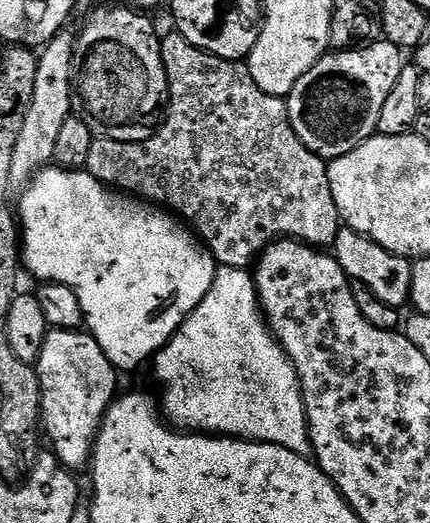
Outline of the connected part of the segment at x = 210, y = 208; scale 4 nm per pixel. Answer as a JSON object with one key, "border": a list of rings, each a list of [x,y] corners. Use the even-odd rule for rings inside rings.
{"border":[[[169,31],[168,34],[163,34],[160,50],[162,51],[162,59],[164,60],[164,66],[166,67],[166,75],[168,76],[168,91],[170,94],[170,104],[168,106],[167,114],[160,126],[156,130],[156,134],[149,139],[149,141],[137,141],[135,143],[131,141],[115,141],[109,137],[97,136],[93,140],[92,146],[90,147],[90,159],[86,166],[87,172],[91,173],[92,176],[97,177],[102,184],[109,186],[117,191],[123,191],[133,197],[139,197],[149,203],[155,203],[161,207],[167,206],[173,214],[179,215],[191,228],[194,230],[197,237],[208,246],[210,252],[212,252],[212,258],[216,261],[217,266],[220,267],[234,267],[235,269],[248,269],[249,267],[255,266],[259,256],[268,248],[269,245],[274,241],[281,239],[291,239],[294,241],[303,241],[304,244],[313,247],[332,247],[336,244],[336,236],[338,231],[342,228],[342,222],[340,220],[340,212],[338,207],[334,203],[334,191],[330,191],[330,175],[328,174],[329,162],[317,155],[317,153],[311,153],[304,144],[298,139],[298,135],[292,129],[292,125],[288,122],[288,102],[283,97],[275,97],[270,95],[266,91],[262,91],[262,87],[258,87],[258,83],[254,83],[254,75],[250,75],[247,64],[244,61],[223,61],[221,57],[215,57],[212,53],[202,51],[198,47],[194,47],[189,43],[187,39],[181,34],[175,31]]]}

